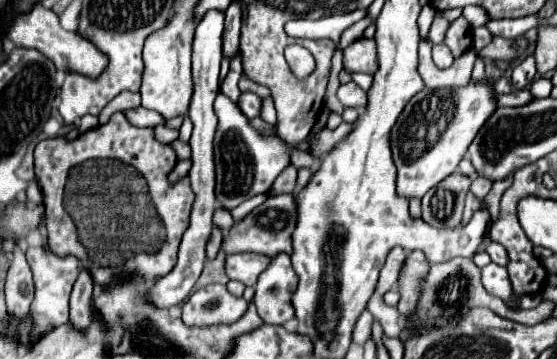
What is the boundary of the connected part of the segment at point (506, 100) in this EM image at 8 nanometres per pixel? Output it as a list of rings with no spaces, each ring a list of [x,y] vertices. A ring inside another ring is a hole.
[[[512,90],[510,94],[498,94],[496,92],[496,104],[498,106],[524,106],[532,100],[532,94],[524,90]]]

